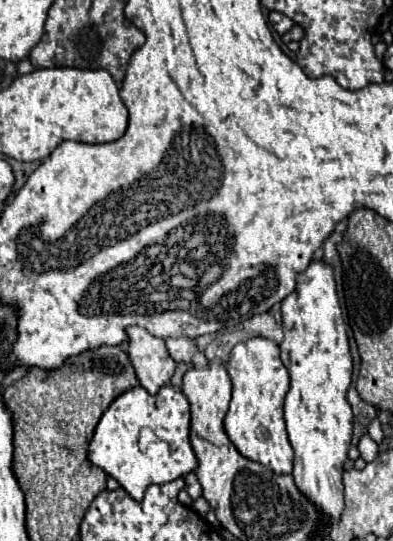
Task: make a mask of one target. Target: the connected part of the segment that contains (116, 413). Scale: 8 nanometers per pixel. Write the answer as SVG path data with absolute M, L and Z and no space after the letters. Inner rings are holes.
M141 385L125 391L103 413L103 417L101 417L97 429L95 429L95 435L89 443L89 455L87 457L93 465L101 467L107 475L115 477L119 481L119 485L135 501L143 499L143 491L151 483L169 483L169 481L175 481L179 477L185 477L187 473L197 469L197 457L195 457L195 453L191 449L191 443L189 443L189 401L187 401L187 397L181 391L175 391L171 385L163 387L157 395L149 395ZM145 427L155 431L159 443L149 447L147 451L141 451L139 449L139 431L145 429Z

